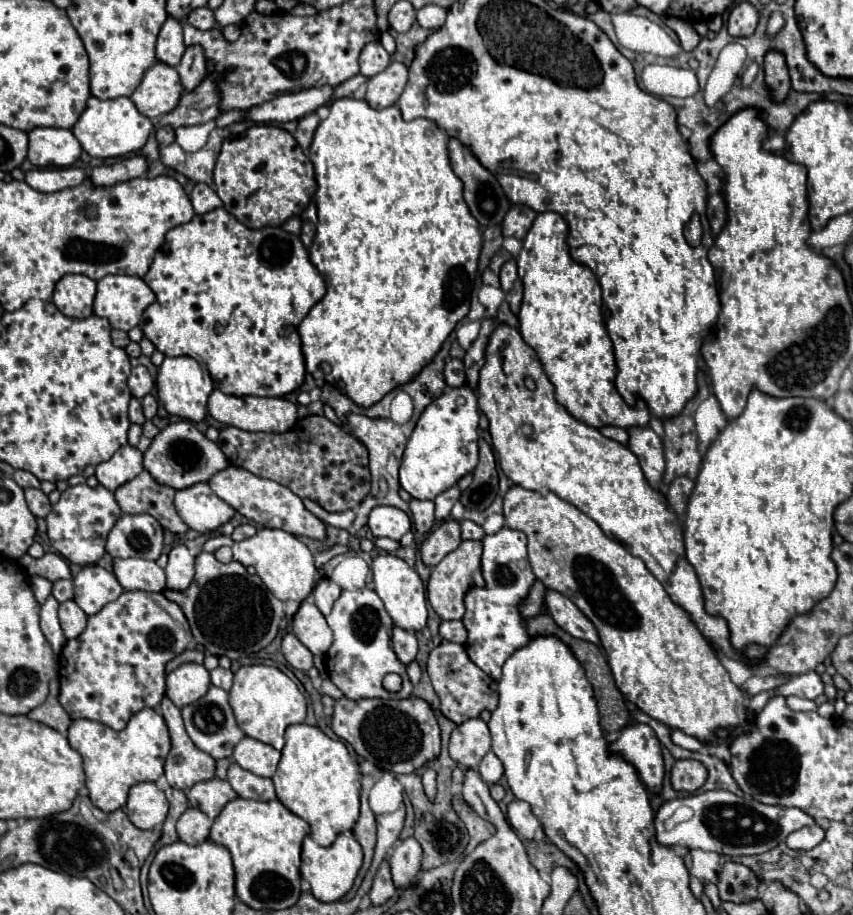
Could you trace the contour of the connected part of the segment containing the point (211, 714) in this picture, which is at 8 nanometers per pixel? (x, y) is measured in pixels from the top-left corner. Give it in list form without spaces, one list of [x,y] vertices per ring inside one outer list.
[[[214,685],[208,689],[208,693],[204,697],[200,697],[200,701],[186,705],[182,709],[182,719],[186,725],[186,733],[194,741],[194,745],[198,749],[206,751],[208,755],[212,755],[214,759],[230,757],[234,745],[244,737],[244,733],[240,731],[240,727],[236,725],[236,719],[232,715],[232,709],[228,703],[228,693]]]

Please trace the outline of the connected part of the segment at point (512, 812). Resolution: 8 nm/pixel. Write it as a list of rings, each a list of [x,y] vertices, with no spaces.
[[[512,801],[508,805],[508,821],[528,841],[534,837],[536,829],[540,827],[540,821],[532,815],[530,805],[524,803],[524,801]]]

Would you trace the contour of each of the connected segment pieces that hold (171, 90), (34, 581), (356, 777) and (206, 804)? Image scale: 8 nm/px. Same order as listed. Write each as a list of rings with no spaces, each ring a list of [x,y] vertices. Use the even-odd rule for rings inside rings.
[[[156,63],[146,71],[130,99],[142,115],[154,119],[170,113],[178,105],[182,91],[178,71],[166,63]]]
[[[32,577],[30,579],[30,587],[32,587],[32,593],[34,593],[34,597],[36,597],[36,601],[42,605],[46,599],[48,599],[48,595],[52,593],[52,583],[48,581],[48,579],[44,579],[44,577]]]
[[[300,723],[300,725],[290,725],[286,729],[286,745],[282,749],[282,759],[278,763],[278,771],[272,777],[274,787],[276,787],[276,797],[278,801],[290,809],[294,815],[302,817],[310,825],[310,837],[322,845],[328,847],[332,841],[354,827],[360,815],[360,765],[358,761],[348,753],[346,745],[338,739],[326,737],[318,727]]]
[[[210,779],[196,783],[186,791],[186,797],[192,807],[204,811],[210,819],[216,819],[218,813],[224,809],[224,805],[232,799],[236,799],[236,791],[230,787],[228,781],[222,779]]]

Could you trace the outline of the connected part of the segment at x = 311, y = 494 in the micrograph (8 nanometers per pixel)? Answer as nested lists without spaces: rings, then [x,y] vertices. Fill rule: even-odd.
[[[306,415],[284,433],[250,433],[236,427],[224,427],[218,445],[232,465],[286,485],[300,499],[308,497],[326,511],[354,509],[370,491],[368,449],[364,449],[360,439],[344,433],[340,425],[322,415]]]

